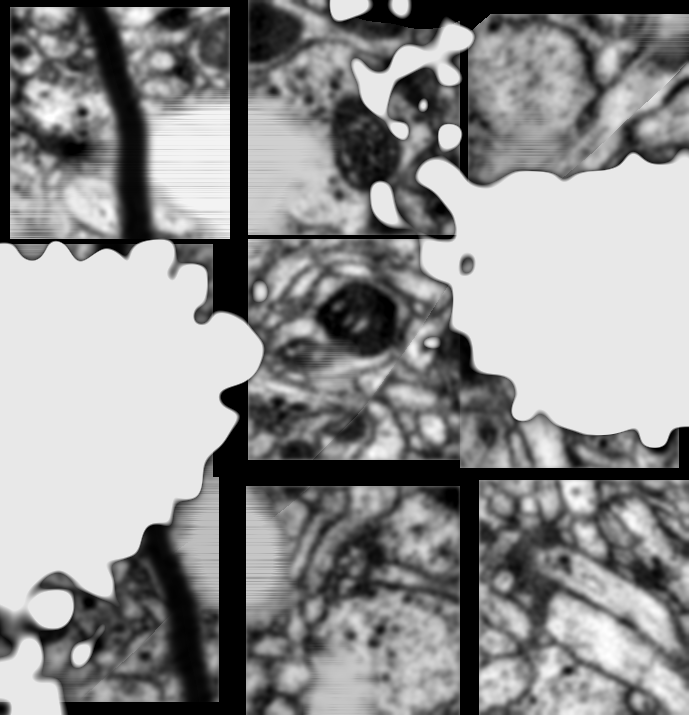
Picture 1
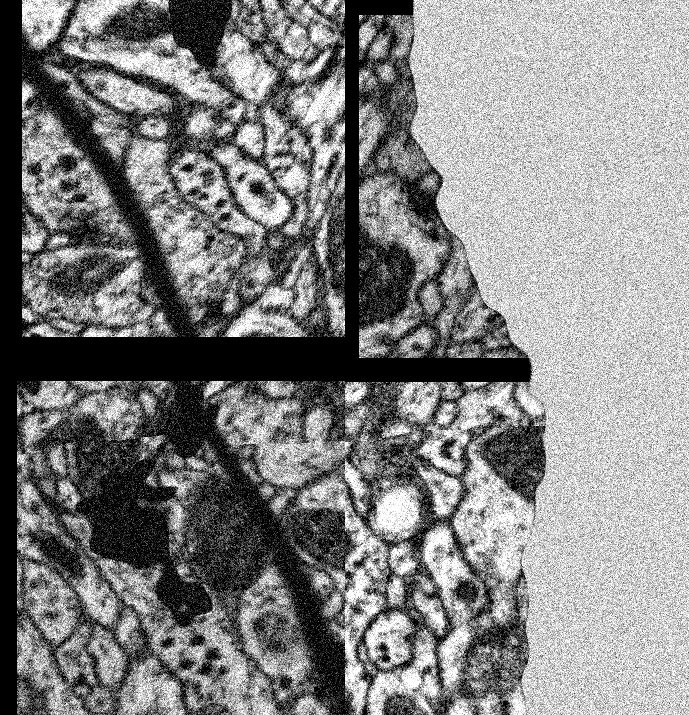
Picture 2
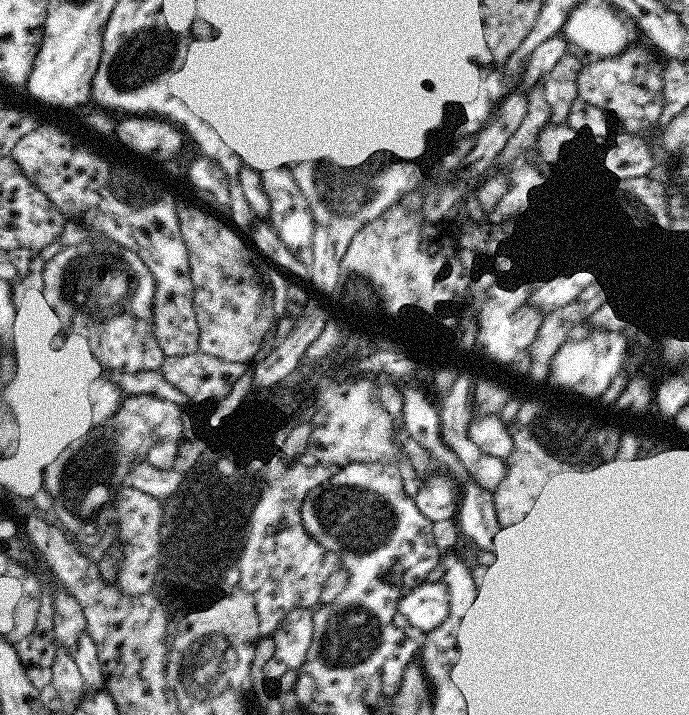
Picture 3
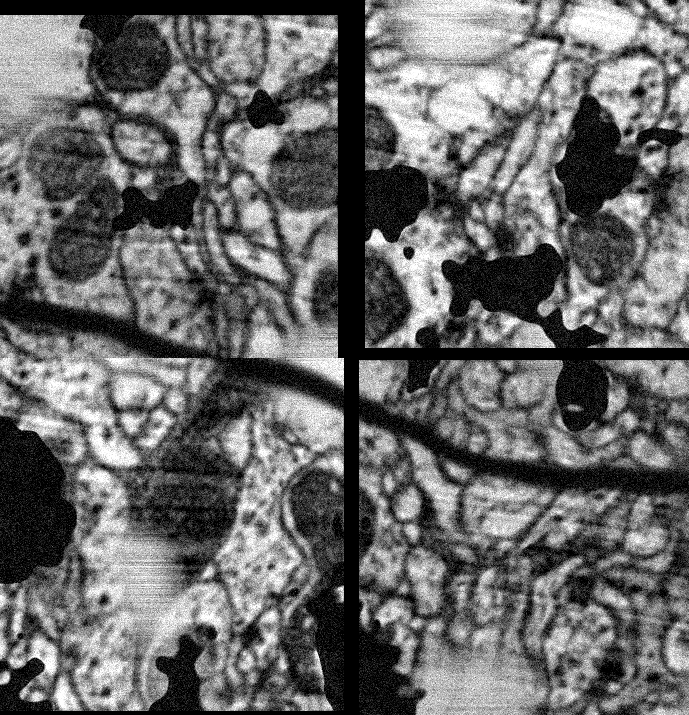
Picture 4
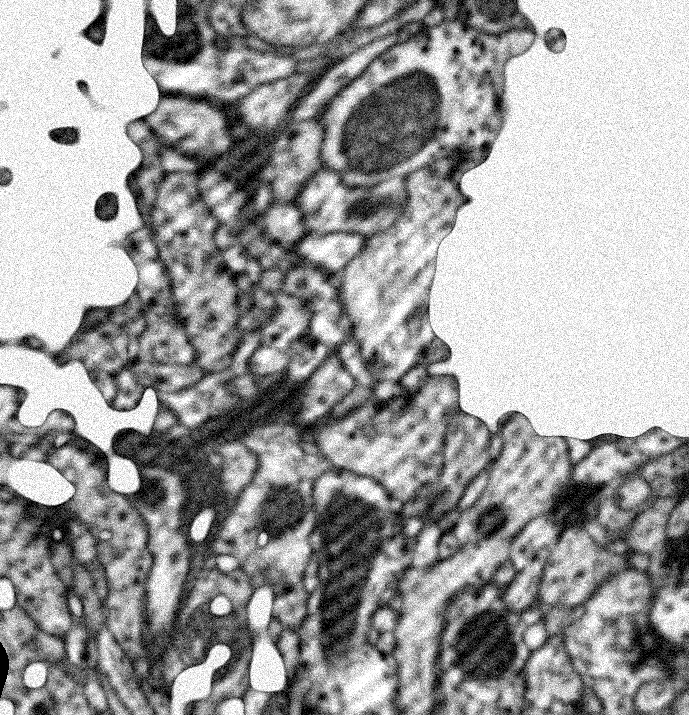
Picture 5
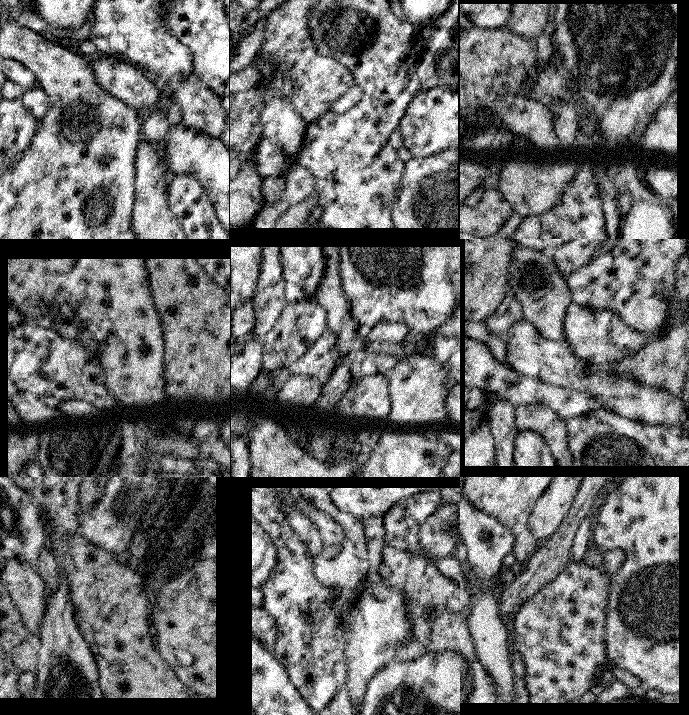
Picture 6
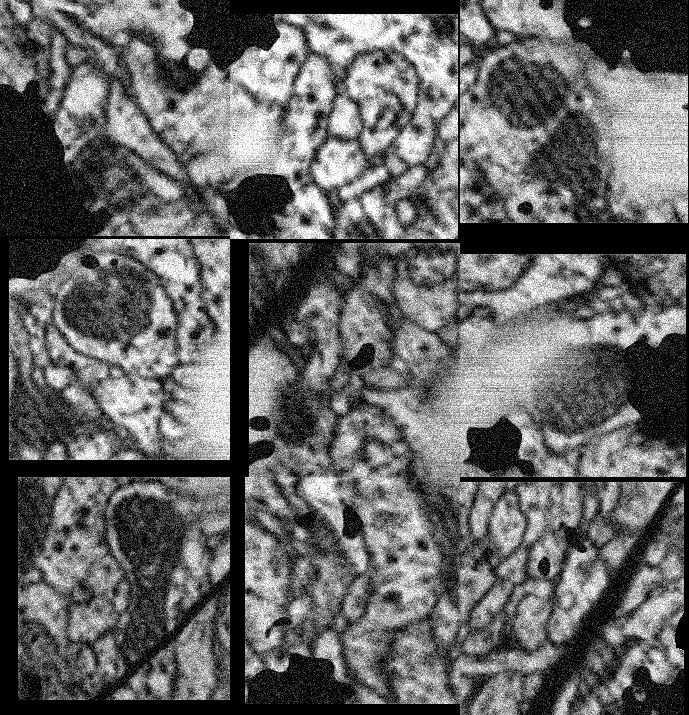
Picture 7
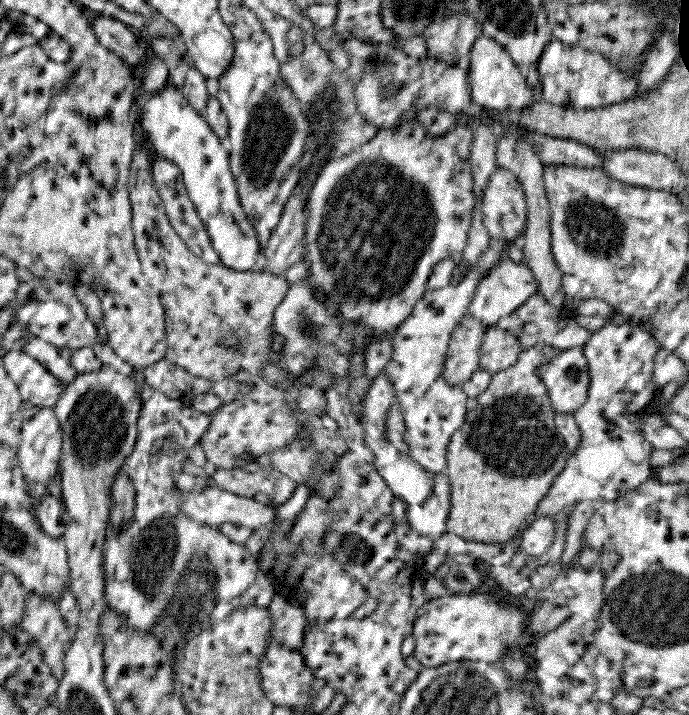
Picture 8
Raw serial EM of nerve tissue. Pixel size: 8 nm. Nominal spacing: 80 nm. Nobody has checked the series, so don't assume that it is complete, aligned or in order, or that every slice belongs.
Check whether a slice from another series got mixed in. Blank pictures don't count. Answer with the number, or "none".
1

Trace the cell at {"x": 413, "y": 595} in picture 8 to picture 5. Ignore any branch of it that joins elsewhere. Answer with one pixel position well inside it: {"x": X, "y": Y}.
{"x": 357, "y": 541}

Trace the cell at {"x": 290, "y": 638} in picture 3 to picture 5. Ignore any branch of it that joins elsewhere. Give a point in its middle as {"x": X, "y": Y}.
{"x": 288, "y": 646}

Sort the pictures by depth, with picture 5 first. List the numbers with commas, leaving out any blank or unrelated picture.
5, 7, 4, 3, 2, 6, 8

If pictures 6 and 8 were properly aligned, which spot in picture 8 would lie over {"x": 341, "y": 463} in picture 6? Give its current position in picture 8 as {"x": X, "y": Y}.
{"x": 540, "y": 472}

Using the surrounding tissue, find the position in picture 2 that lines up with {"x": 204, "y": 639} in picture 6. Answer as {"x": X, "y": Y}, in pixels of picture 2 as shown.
{"x": 288, "y": 633}

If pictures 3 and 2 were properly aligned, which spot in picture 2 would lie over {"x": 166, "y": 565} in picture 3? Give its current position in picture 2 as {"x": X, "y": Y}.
{"x": 198, "y": 550}

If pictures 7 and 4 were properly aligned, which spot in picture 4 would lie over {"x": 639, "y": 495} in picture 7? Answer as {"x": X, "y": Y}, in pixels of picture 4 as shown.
{"x": 641, "y": 290}

